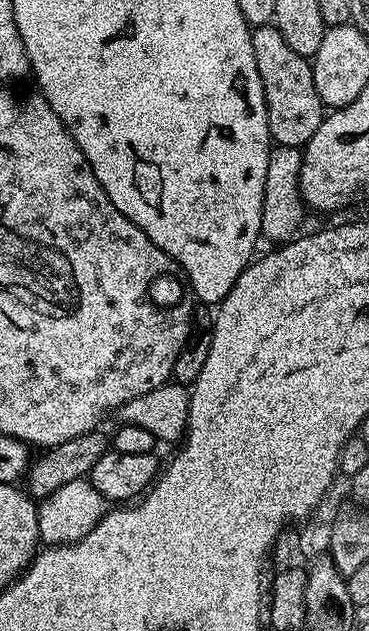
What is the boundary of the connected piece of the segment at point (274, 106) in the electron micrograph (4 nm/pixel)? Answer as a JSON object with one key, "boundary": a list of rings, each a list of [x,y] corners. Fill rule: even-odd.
{"boundary":[[[275,25],[257,27],[252,33],[254,65],[258,65],[258,77],[262,81],[262,93],[266,101],[266,121],[272,142],[278,146],[303,149],[314,137],[318,125],[322,125],[326,108],[314,89],[314,73],[311,62],[305,56],[294,53],[286,45],[286,37]]]}

